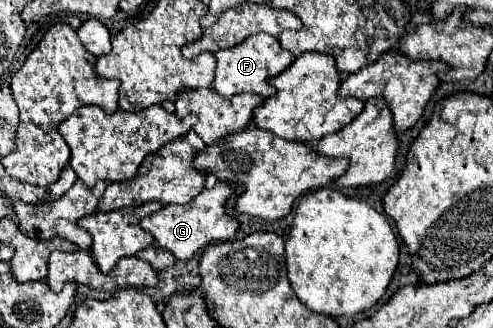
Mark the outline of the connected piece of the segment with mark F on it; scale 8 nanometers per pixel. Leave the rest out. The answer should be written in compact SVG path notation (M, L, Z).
M256 33L232 49L220 49L218 53L214 53L214 57L218 65L216 65L216 79L212 87L224 97L230 97L242 91L254 91L264 99L275 95L276 89L268 83L268 79L280 75L294 61L292 53L282 49L278 39L268 33Z

